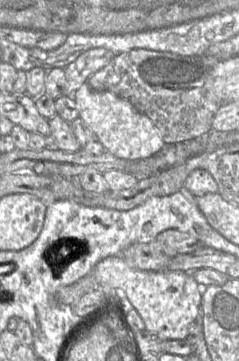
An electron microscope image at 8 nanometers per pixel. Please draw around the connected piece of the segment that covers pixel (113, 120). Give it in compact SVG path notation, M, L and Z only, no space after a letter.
M85 82L73 95L79 118L98 137L106 152L125 160L141 160L159 153L165 142L149 117L131 102L109 91L96 91Z

